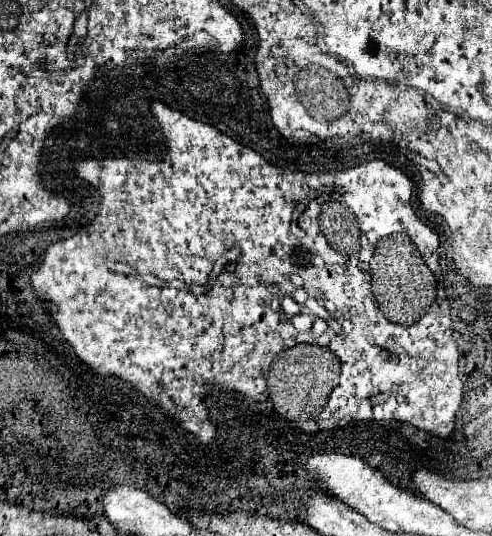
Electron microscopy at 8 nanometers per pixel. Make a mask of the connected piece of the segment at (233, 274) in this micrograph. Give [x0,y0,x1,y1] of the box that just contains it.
[31,101,461,445]

